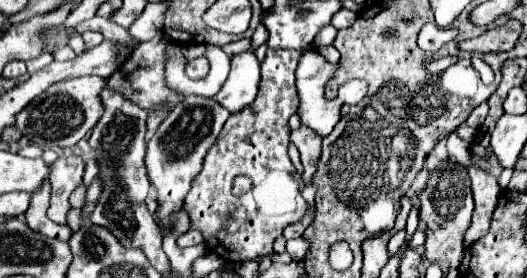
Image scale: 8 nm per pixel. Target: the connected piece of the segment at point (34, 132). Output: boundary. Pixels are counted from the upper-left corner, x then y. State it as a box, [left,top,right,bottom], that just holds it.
[17,75,103,147]

